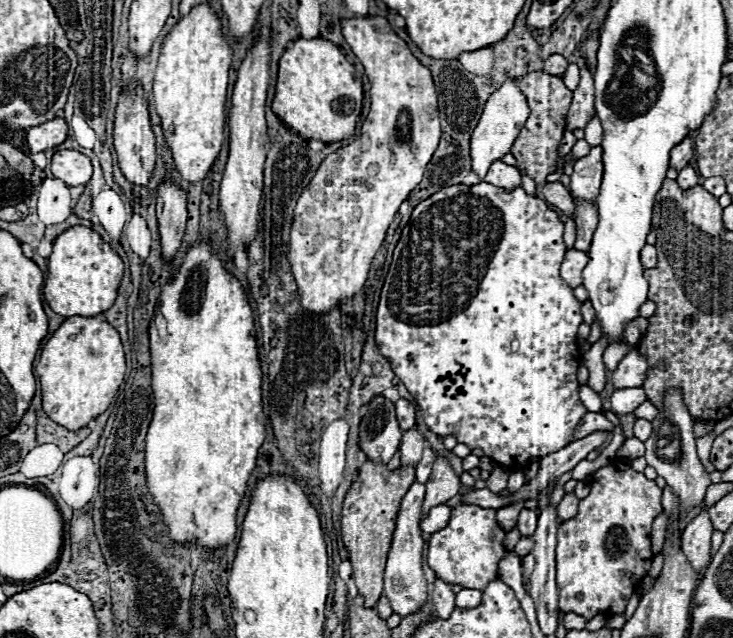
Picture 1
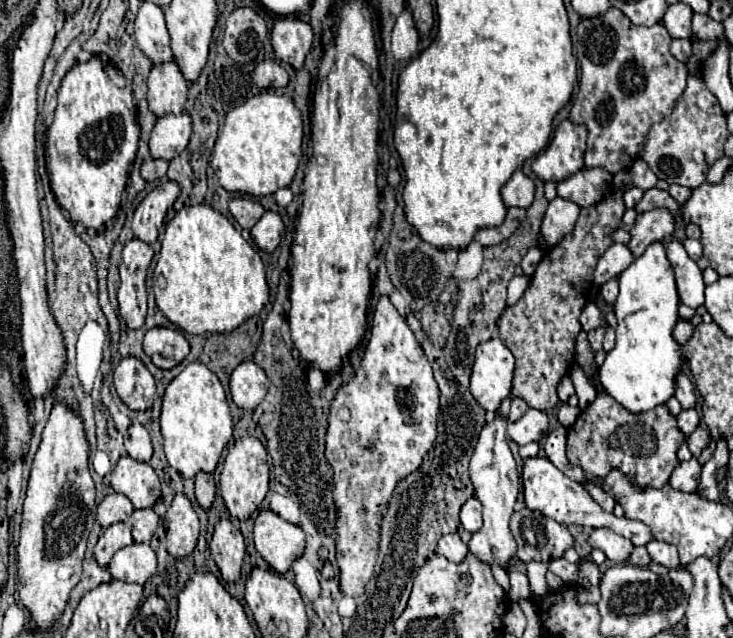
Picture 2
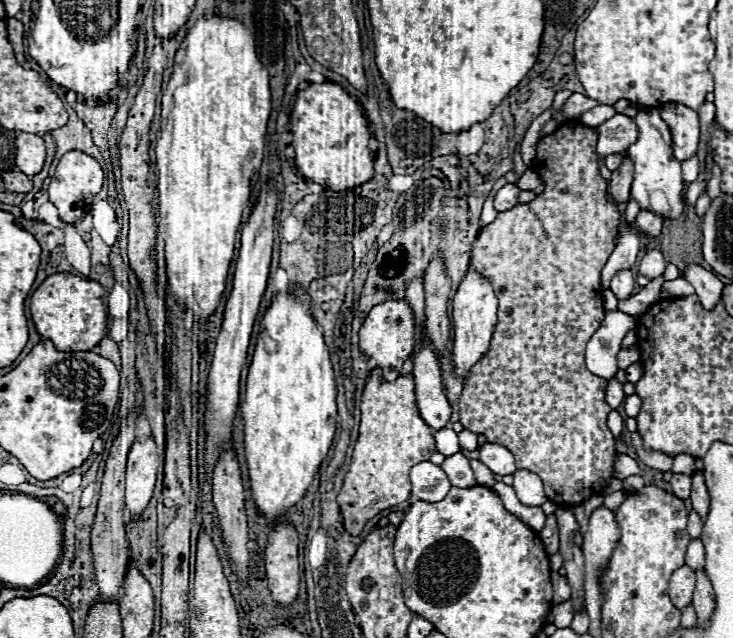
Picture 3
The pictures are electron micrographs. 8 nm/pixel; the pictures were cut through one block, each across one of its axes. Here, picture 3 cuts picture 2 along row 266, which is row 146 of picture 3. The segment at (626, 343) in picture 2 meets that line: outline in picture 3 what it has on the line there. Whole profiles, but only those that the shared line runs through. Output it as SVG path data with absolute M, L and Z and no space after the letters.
M640 108L632 120L638 126L638 140L626 148L626 156L634 164L632 198L638 200L642 210L654 210L664 218L676 218L684 210L684 200L682 200L684 186L680 178L680 162L672 156L670 128L660 118L658 108Z

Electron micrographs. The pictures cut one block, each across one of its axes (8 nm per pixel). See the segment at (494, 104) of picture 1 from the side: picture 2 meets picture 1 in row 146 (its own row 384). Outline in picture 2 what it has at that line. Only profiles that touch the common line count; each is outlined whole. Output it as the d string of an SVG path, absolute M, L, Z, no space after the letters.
M490 338L478 344L470 374L470 390L488 414L492 414L500 402L510 396L512 372L514 356L500 338Z

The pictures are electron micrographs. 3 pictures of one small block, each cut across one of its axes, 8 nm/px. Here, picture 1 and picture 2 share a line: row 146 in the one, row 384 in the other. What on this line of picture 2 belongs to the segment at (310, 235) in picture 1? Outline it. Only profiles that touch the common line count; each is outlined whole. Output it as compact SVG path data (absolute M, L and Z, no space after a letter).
M380 298L374 318L372 334L366 350L360 354L360 366L352 372L346 384L342 384L332 402L326 430L326 450L324 456L332 470L332 496L336 506L336 564L340 568L340 590L344 596L358 598L368 580L374 574L376 554L380 546L380 516L390 504L394 488L400 480L412 474L420 464L424 454L432 448L436 440L436 422L440 414L438 386L432 376L432 368L406 324L406 318L390 304L388 298Z

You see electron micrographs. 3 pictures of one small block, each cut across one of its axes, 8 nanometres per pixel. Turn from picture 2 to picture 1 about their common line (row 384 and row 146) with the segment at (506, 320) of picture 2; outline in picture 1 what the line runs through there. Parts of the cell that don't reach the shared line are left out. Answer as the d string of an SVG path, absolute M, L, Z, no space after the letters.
M530 72L528 76L520 78L518 86L526 94L532 112L512 146L512 154L518 160L518 168L534 178L536 184L542 184L546 182L546 176L556 170L556 148L566 130L566 112L572 102L572 90L564 86L562 78L554 78L546 72Z

